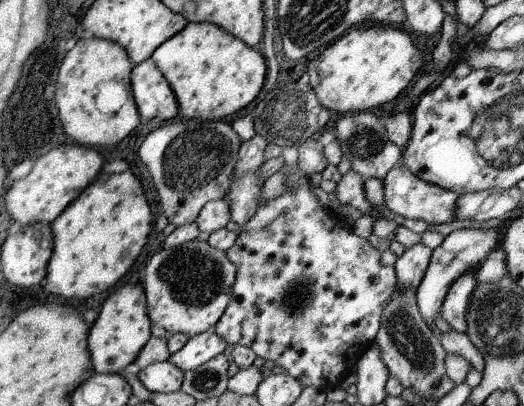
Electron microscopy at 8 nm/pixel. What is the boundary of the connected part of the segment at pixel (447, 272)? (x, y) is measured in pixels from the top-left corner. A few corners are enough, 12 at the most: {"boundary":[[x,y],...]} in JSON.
{"boundary":[[499,228],[455,230],[416,290],[432,330],[449,288],[497,247]]}

